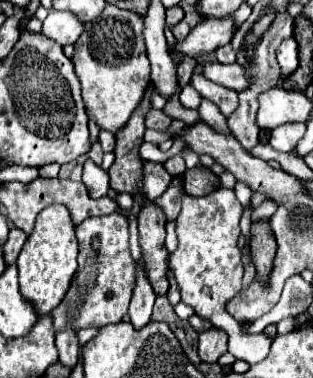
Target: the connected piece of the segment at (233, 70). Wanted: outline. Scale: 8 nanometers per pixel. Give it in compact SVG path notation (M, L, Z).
M208 64L204 68L204 76L212 82L218 82L234 92L242 92L250 86L250 78L246 74L246 68L240 64Z

